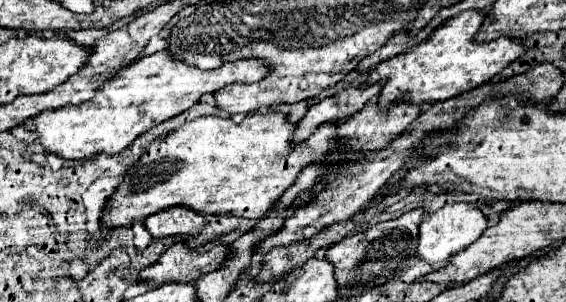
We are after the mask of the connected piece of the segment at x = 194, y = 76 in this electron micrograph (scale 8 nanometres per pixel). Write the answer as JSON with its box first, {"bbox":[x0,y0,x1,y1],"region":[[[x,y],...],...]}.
{"bbox":[36,50,268,160],"region":[[[162,50],[122,68],[110,82],[104,82],[104,86],[96,90],[90,102],[46,110],[36,116],[36,134],[40,136],[40,144],[46,152],[58,154],[66,160],[86,160],[100,152],[112,156],[128,148],[140,134],[192,108],[200,96],[212,94],[234,82],[260,82],[268,76],[268,72],[268,62],[254,58],[226,62],[216,70],[200,70],[196,66],[188,66],[182,60],[174,60],[168,50]]]}

